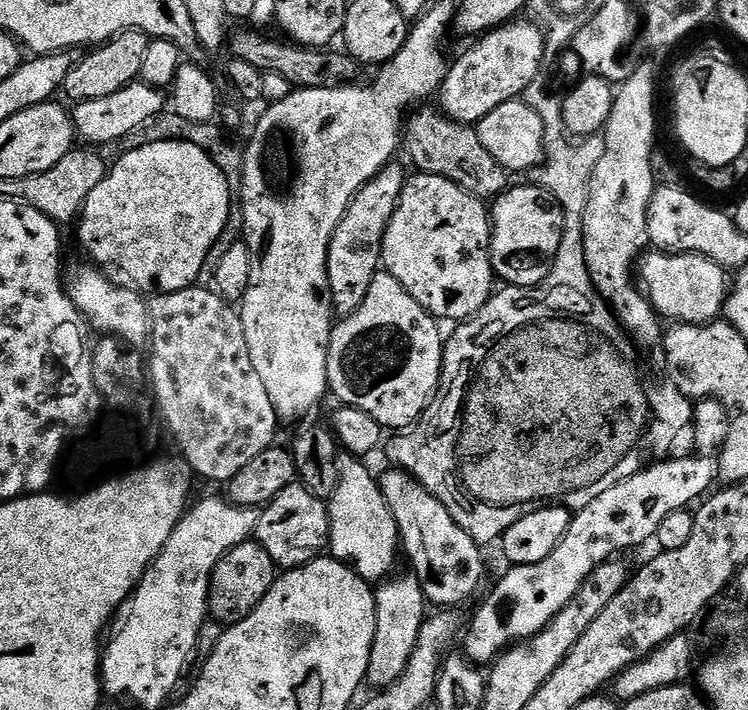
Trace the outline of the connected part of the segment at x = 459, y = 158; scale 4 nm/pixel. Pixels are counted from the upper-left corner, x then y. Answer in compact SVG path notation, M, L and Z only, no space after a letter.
M432 106L413 111L407 117L402 133L402 148L405 153L408 151L416 167L413 169L417 173L429 172L432 176L446 178L472 196L495 198L505 191L510 184L510 173L496 161L490 150L486 150L486 146L482 146L482 138L478 138L475 127L459 124L443 111L428 107Z

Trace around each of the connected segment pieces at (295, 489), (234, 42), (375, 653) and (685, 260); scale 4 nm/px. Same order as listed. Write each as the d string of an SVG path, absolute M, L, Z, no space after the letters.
M295 482L259 509L254 533L255 543L261 544L276 563L277 569L300 568L317 559L328 542L328 509L315 491Z
M248 26L237 27L240 29L237 32L235 29L231 33L231 55L242 62L250 62L250 66L254 66L262 73L282 74L292 84L293 89L347 84L355 81L359 77L356 75L362 72L361 65L357 64L354 57L349 56L347 51L332 52L333 50L328 48L305 48L302 44L289 42L284 38L271 40L260 32L251 32L244 27Z
M415 575L396 576L385 579L376 594L376 625L374 626L374 642L370 650L367 683L379 690L390 686L398 678L402 678L402 670L410 662L410 654L414 654L414 646L418 642L418 634L426 619L426 601L420 583Z
M648 250L638 260L638 284L665 321L708 325L721 315L720 308L722 312L725 307L730 276L719 264L705 256Z

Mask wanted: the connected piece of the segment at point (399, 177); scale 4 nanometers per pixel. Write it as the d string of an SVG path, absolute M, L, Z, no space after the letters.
M399 162L387 164L362 186L362 190L358 190L358 194L354 194L346 214L342 214L342 222L338 222L328 247L328 295L337 317L356 313L376 273L381 271L382 242L390 226L390 218L394 218L394 210L402 198L405 183L406 171L403 166Z

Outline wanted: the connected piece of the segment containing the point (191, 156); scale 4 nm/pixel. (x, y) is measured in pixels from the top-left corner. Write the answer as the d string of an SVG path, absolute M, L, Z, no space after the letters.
M182 140L154 142L153 145L146 145L142 146L141 149L131 150L121 160L115 161L107 169L102 182L98 182L98 186L94 186L94 191L90 193L90 198L86 198L86 206L78 217L78 225L80 224L80 244L84 247L85 254L92 259L89 261L95 262L100 266L109 264L112 268L121 268L133 280L129 281L141 293L163 294L166 292L177 292L183 288L191 288L197 283L199 271L202 268L202 264L206 262L211 247L219 241L223 228L227 226L227 218L230 217L231 196L232 193L230 192L230 186L227 184L226 176L222 174L222 170L213 162L206 150Z

